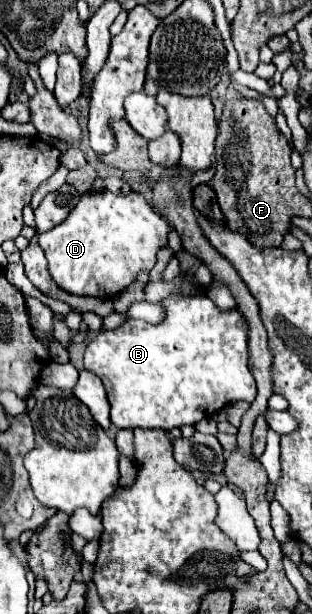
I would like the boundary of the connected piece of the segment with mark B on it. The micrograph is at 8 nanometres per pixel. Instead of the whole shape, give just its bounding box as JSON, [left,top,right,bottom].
[85,295,255,429]

